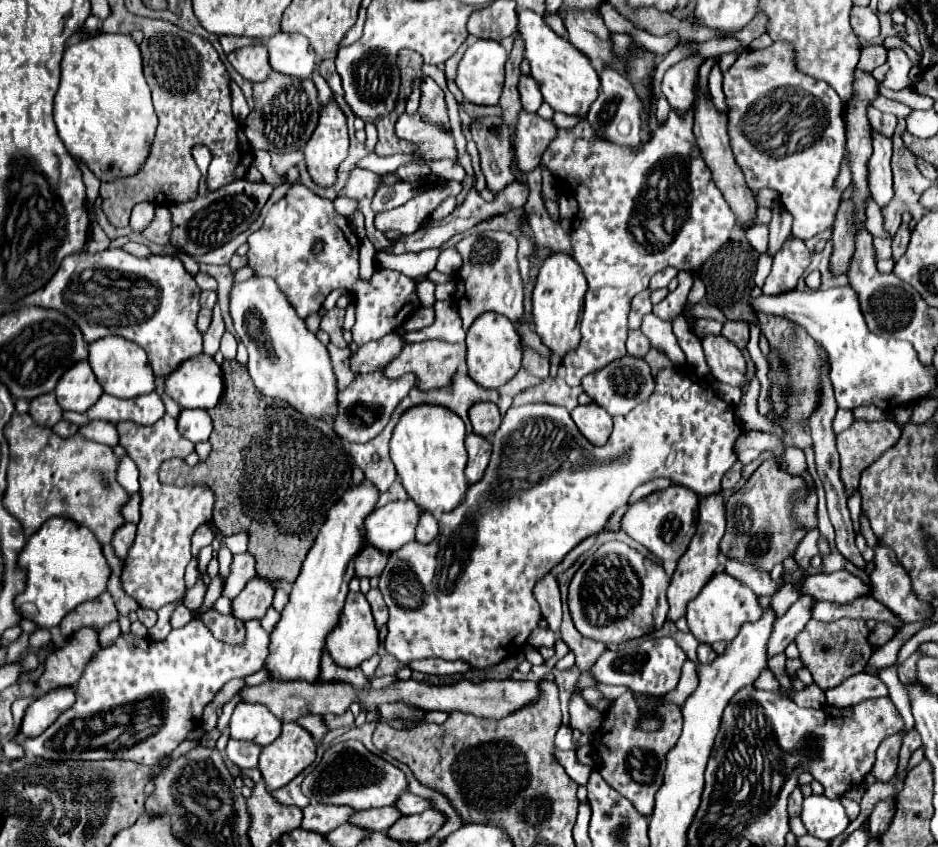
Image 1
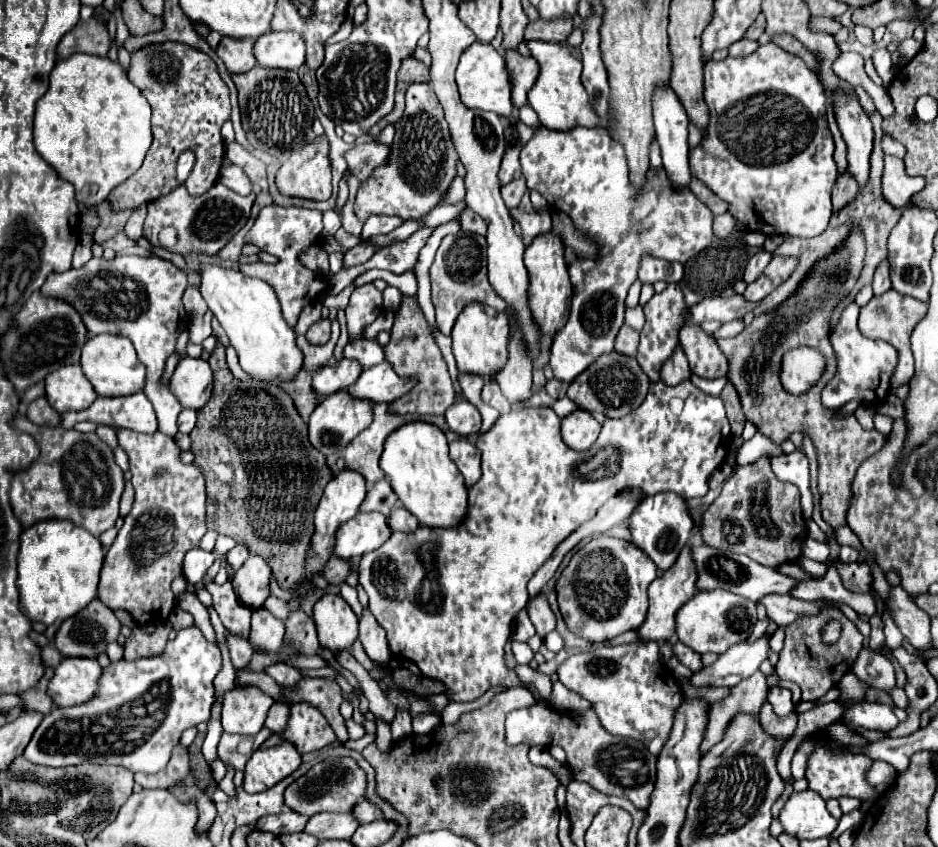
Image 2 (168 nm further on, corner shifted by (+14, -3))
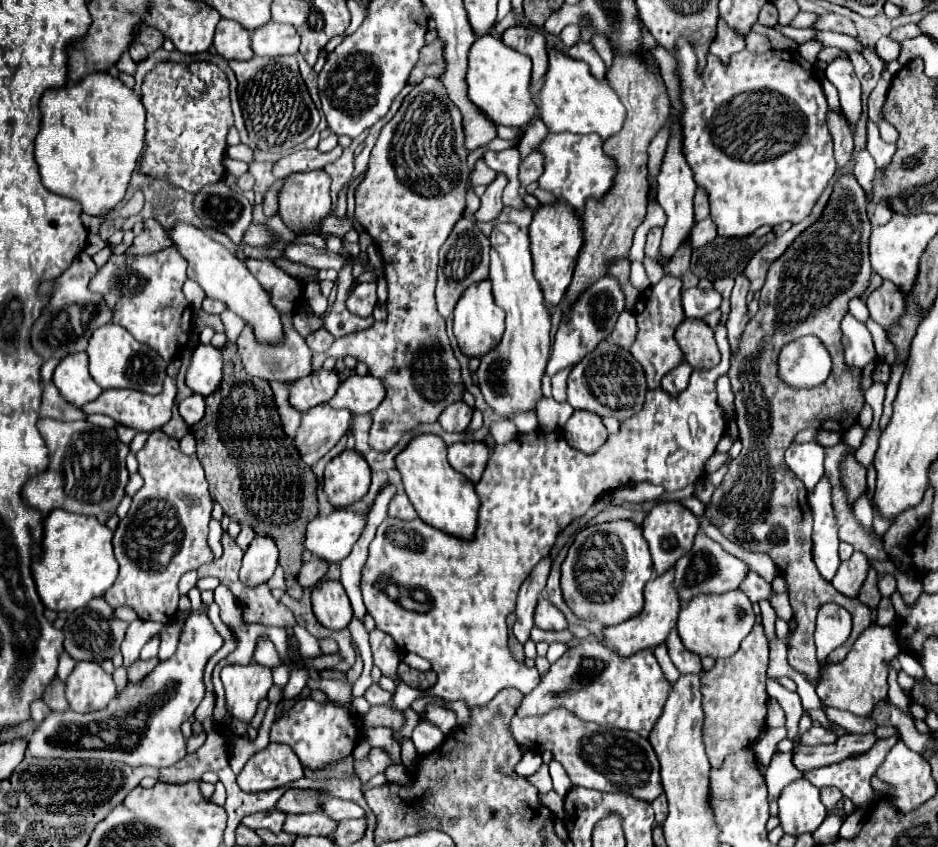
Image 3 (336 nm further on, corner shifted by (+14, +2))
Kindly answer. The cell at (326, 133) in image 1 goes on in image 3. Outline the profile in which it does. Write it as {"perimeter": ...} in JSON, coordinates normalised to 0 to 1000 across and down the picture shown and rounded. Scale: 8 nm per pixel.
{"perimeter":[[[332,201],[332,203],[312,203],[302,210],[302,220],[297,224],[297,253],[306,267],[314,269],[314,274],[325,274],[329,269],[342,267],[342,260],[349,255],[353,246],[353,210],[346,201]]]}

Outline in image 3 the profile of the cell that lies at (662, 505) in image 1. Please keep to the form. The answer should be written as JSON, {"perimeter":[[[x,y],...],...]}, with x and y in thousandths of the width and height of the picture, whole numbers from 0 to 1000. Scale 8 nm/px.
{"perimeter":[[[707,590],[696,597],[696,602],[690,607],[690,612],[686,616],[686,633],[692,640],[698,678],[711,675],[715,668],[720,668],[720,664],[728,654],[732,654],[737,649],[743,626],[745,626],[743,609],[735,600],[730,600],[728,595],[717,593],[717,590]]]}

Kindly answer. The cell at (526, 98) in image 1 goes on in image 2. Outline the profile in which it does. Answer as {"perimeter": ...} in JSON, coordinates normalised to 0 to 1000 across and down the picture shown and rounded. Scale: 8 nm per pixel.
{"perimeter":[[[538,60],[538,72],[543,84],[547,84],[547,122],[549,126],[562,124],[562,110],[570,100],[575,89],[575,74],[564,65],[558,67],[553,60]]]}

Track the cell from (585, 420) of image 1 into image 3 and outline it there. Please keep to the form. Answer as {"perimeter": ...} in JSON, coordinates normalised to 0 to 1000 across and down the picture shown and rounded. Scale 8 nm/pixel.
{"perimeter":[[[613,484],[600,505],[600,515],[611,529],[630,536],[645,522],[647,508],[636,489]]]}

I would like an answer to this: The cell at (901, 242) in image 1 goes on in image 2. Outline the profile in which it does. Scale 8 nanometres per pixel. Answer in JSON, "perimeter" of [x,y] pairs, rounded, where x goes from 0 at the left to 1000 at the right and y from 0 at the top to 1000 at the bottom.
{"perimeter":[[[941,308],[937,315],[935,315],[935,320],[933,320],[933,327],[931,327],[931,348],[933,351],[937,351],[937,348],[941,348],[943,344],[948,344],[950,341],[950,329],[948,329],[948,311],[946,308]]]}

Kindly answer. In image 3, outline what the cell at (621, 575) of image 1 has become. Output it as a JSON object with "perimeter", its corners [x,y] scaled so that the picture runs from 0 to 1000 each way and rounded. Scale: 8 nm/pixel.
{"perimeter":[[[656,614],[622,623],[598,666],[598,699],[617,732],[636,732],[643,739],[662,737],[686,718],[686,694],[696,678],[694,654],[683,621]]]}

